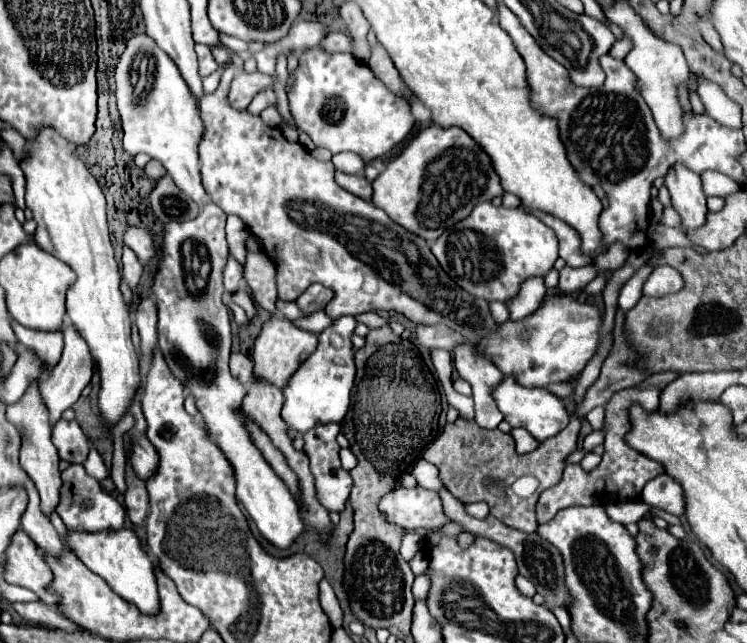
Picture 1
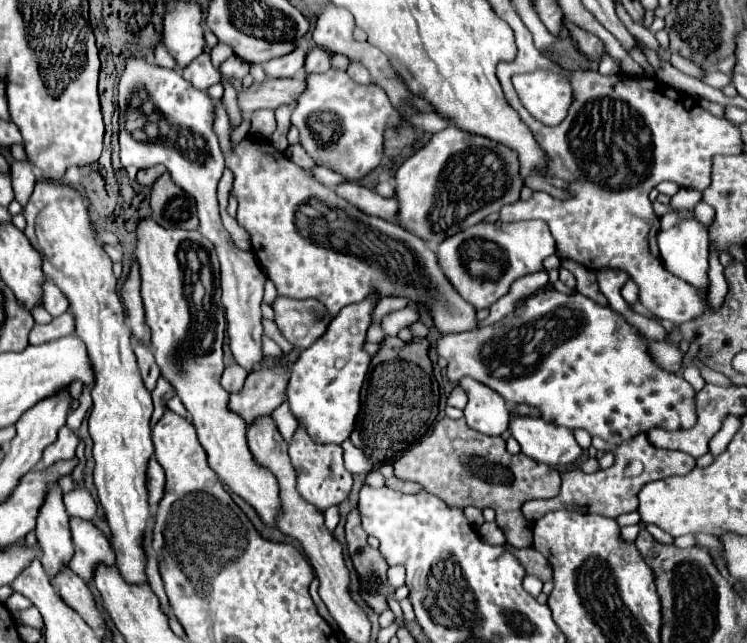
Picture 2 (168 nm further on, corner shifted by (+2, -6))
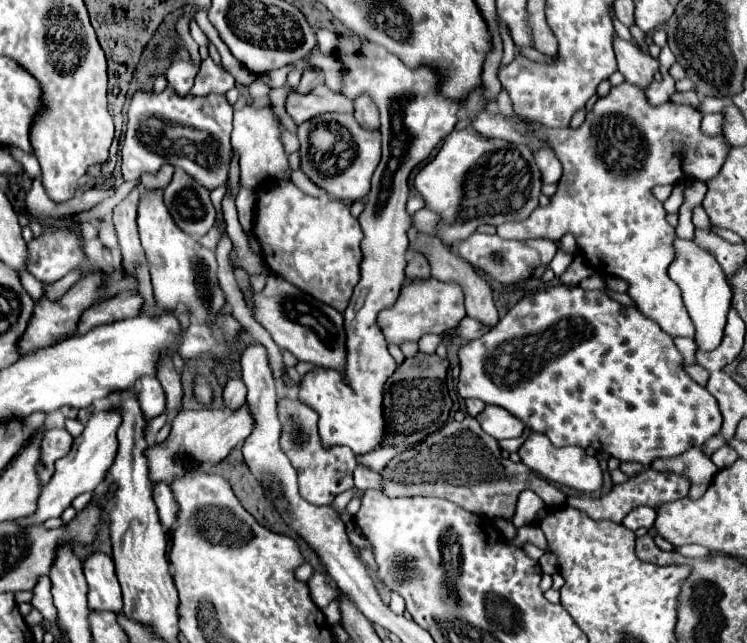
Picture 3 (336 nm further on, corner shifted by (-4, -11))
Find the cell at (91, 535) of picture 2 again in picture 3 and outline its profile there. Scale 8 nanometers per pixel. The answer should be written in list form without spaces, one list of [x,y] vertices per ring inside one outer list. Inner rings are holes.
[[[95,552],[85,562],[85,578],[89,584],[89,610],[91,612],[121,612],[121,588],[115,576],[113,560],[101,552]]]

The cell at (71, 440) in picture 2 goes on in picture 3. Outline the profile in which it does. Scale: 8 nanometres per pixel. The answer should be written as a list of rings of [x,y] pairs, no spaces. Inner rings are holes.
[[[53,428],[53,430],[43,432],[41,460],[37,466],[41,484],[49,482],[49,478],[55,472],[55,460],[59,460],[61,456],[67,456],[71,446],[73,446],[73,436],[65,428]]]

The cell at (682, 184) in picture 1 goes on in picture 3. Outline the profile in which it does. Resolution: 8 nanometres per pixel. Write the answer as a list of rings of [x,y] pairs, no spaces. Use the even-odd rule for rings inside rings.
[[[675,238],[674,248],[677,250],[677,260],[669,268],[669,278],[681,288],[683,304],[693,320],[695,326],[695,344],[701,352],[711,352],[723,340],[723,328],[727,324],[727,312],[731,308],[731,288],[725,280],[723,270],[719,268],[717,260],[699,248],[693,240]]]

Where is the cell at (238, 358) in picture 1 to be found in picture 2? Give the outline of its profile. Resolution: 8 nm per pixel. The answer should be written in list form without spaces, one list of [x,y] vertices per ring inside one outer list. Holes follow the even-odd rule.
[[[229,365],[229,367],[225,367],[225,371],[223,371],[221,385],[223,385],[229,393],[237,393],[237,391],[241,391],[247,375],[249,375],[249,373],[247,373],[241,365]]]

